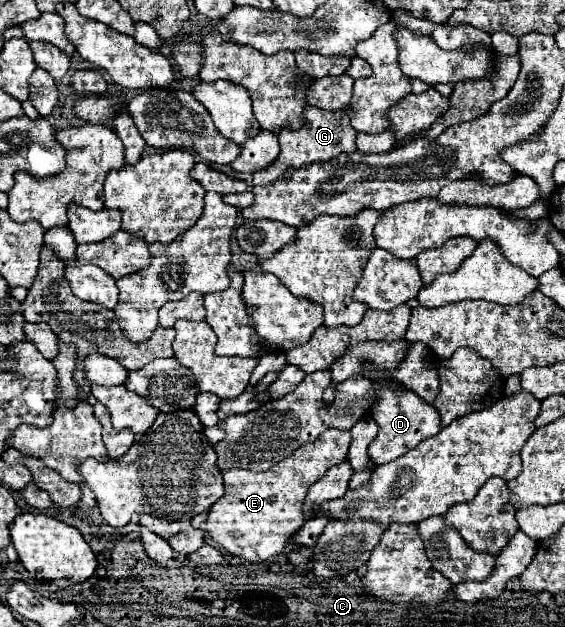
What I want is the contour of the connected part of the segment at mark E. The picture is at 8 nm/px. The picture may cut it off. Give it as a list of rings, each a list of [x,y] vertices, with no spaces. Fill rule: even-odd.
[[[324,430],[316,442],[300,446],[290,458],[284,458],[266,472],[226,470],[224,496],[210,506],[204,530],[216,546],[248,562],[264,562],[280,554],[288,538],[304,524],[302,504],[308,488],[322,478],[330,466],[346,460],[348,446],[348,432]]]

